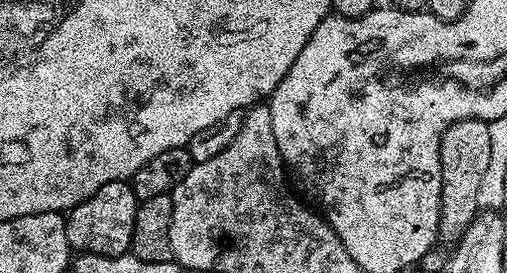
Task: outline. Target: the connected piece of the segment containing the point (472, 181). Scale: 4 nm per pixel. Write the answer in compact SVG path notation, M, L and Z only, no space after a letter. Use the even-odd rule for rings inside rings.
M459 120L442 134L438 153L438 171L442 174L440 195L441 241L455 242L460 239L478 214L478 186L489 166L490 135L487 120Z

